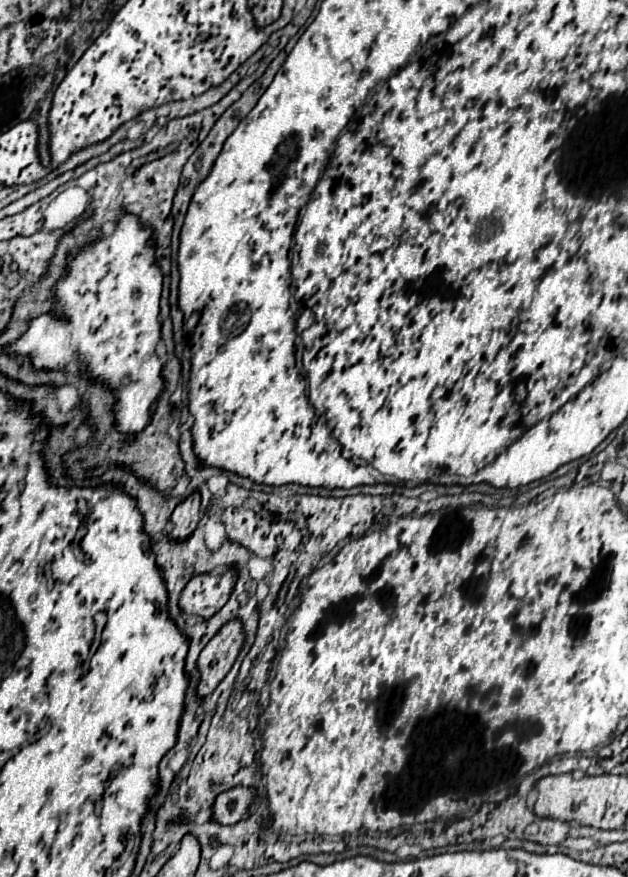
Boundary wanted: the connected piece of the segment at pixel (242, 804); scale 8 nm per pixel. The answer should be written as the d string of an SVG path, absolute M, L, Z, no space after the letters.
M236 786L232 790L226 790L216 796L210 818L218 824L236 824L236 822L248 818L248 814L250 814L248 808L250 808L252 798L254 798L252 788Z

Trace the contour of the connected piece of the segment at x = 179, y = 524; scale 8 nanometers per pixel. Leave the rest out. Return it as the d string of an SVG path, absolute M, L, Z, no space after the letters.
M192 494L190 498L186 498L186 502L182 502L182 506L176 506L170 520L174 524L170 530L172 540L182 542L192 536L200 522L200 494Z

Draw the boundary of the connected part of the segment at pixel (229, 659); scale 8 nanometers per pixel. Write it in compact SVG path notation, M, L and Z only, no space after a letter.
M230 622L230 626L222 626L218 638L212 638L198 656L200 682L196 688L198 698L204 698L216 690L222 678L232 668L238 652L242 648L242 626L238 622Z

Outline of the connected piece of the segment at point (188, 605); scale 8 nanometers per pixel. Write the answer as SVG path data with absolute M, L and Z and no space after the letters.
M234 568L224 574L200 574L194 576L182 596L180 610L184 616L196 616L200 620L210 620L230 598L230 590L234 588Z

